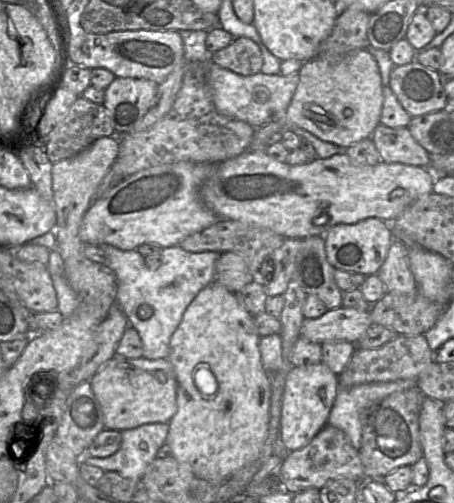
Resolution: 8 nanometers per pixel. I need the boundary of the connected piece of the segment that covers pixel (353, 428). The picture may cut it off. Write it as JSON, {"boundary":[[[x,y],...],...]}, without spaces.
{"boundary":[[[417,379],[369,383],[351,388],[339,387],[327,424],[342,430],[352,446],[359,450],[364,411],[394,392],[414,387],[418,387]]]}

